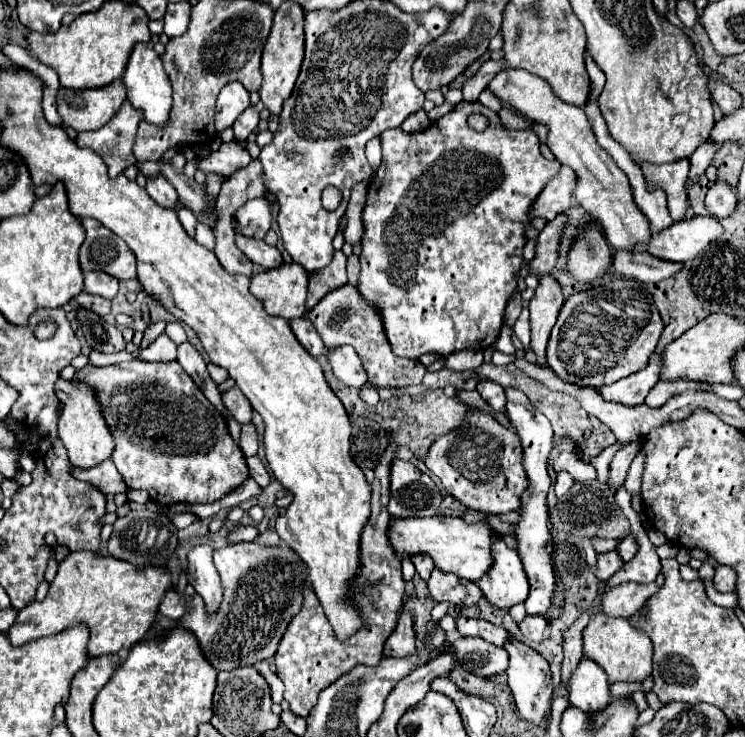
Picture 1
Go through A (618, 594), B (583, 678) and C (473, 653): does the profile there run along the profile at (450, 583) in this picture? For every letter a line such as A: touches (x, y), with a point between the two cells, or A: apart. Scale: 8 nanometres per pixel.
A: apart
B: apart
C: apart

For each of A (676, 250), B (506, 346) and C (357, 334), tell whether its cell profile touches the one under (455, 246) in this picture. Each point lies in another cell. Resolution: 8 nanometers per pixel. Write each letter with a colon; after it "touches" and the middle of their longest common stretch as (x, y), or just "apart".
A: apart
B: touches (498, 335)
C: touches (382, 326)

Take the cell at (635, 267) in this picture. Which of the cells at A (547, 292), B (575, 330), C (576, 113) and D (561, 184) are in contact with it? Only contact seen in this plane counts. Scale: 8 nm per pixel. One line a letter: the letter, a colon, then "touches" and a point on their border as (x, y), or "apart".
A: apart
B: touches (625, 278)
C: touches (629, 250)
D: apart

